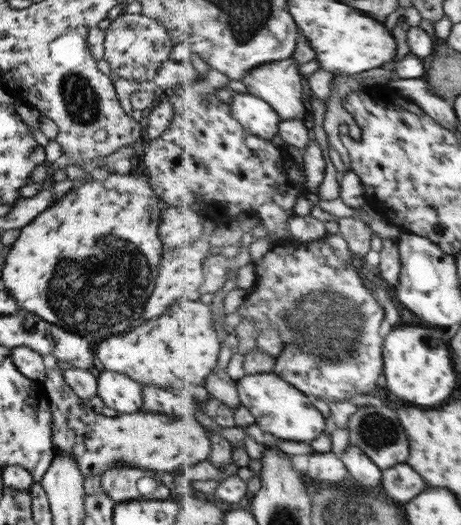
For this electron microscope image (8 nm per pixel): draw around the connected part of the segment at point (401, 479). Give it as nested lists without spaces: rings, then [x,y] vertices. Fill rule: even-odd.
[[[408,462],[384,470],[383,479],[386,493],[398,502],[412,501],[426,489],[426,479]]]

